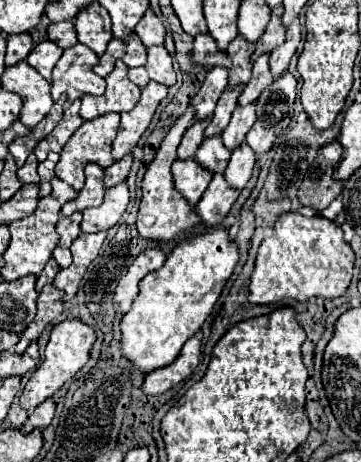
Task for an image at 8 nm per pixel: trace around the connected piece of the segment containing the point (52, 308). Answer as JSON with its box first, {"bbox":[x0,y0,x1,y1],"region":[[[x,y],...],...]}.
{"bbox":[16,284,64,352],"region":[[[46,284],[38,296],[38,312],[36,312],[32,324],[28,324],[28,328],[22,332],[22,336],[16,344],[16,352],[24,352],[28,348],[28,344],[44,332],[46,324],[50,324],[62,312],[62,308],[64,308],[64,304],[62,304],[60,290],[54,288],[52,284]]]}

